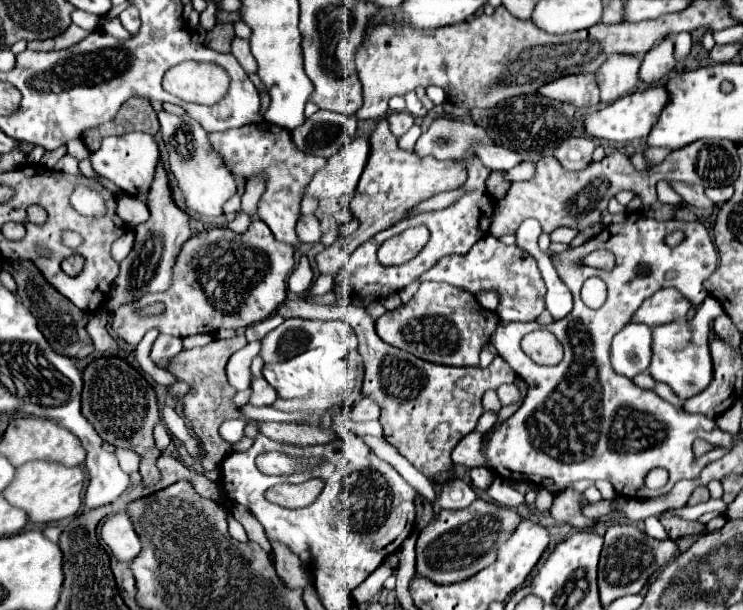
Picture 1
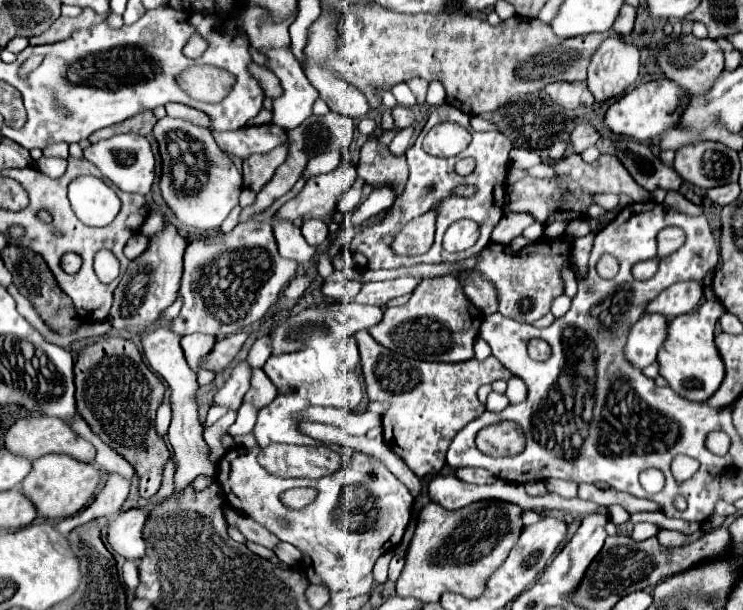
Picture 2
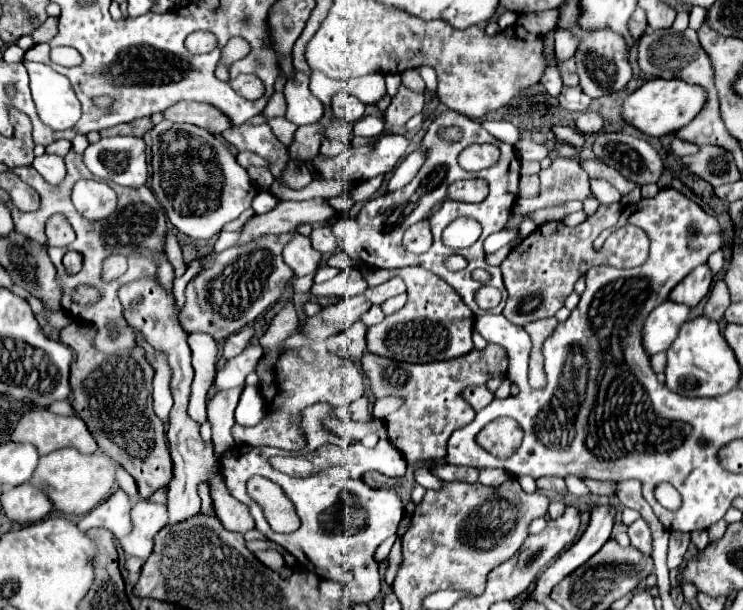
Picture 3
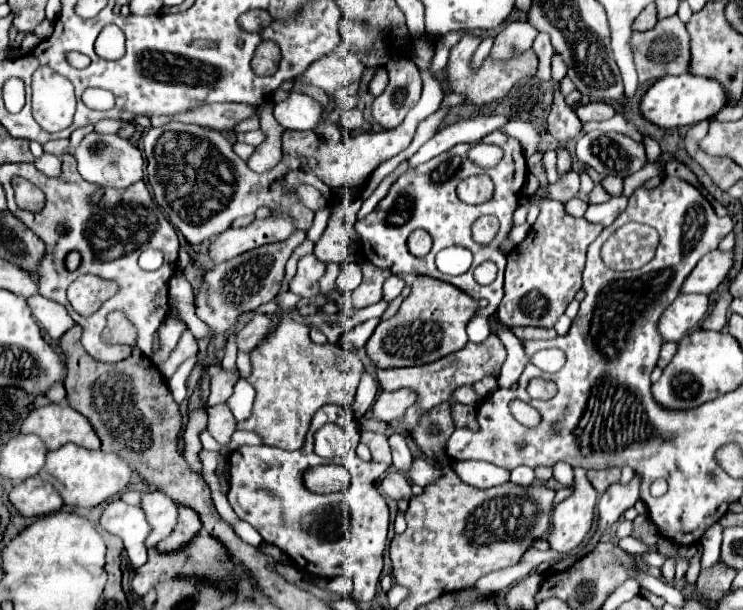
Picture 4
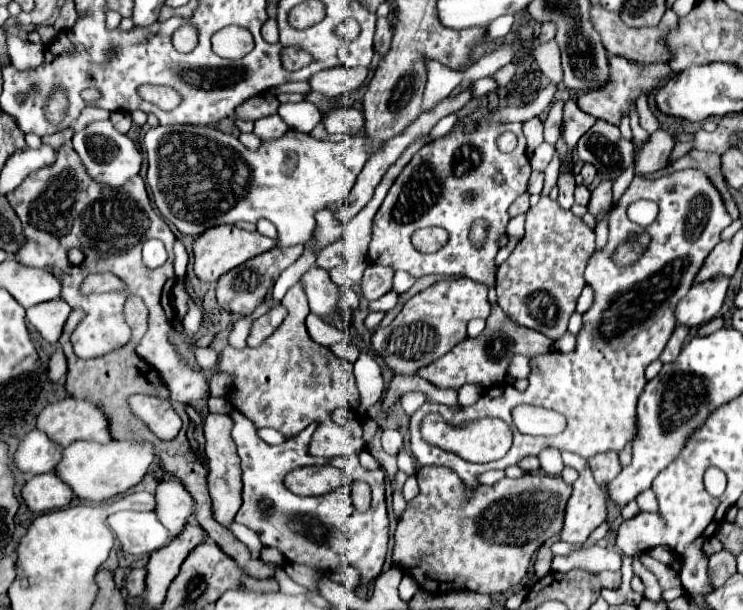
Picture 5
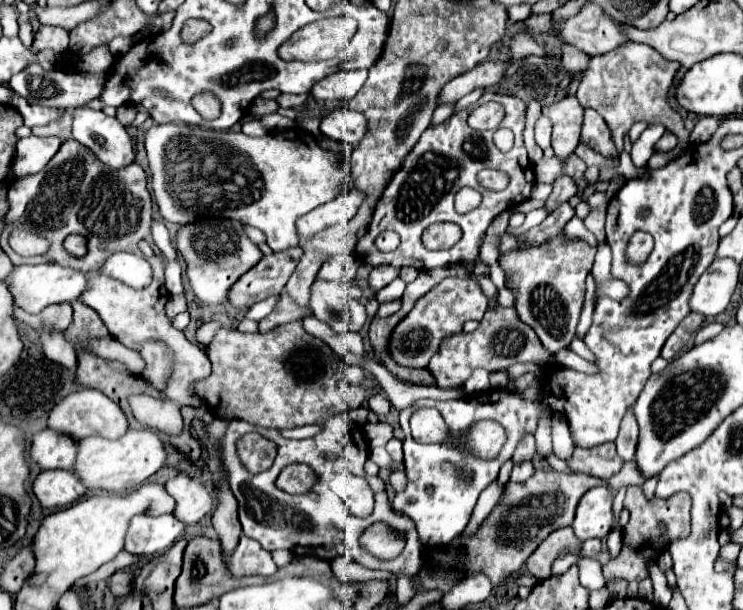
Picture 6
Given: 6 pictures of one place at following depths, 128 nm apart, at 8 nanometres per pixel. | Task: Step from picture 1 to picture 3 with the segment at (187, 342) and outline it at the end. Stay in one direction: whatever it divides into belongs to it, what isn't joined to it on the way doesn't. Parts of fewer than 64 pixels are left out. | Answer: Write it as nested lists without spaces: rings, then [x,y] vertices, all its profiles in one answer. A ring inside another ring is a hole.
[[[204,332],[188,334],[188,344],[192,350],[192,368],[196,372],[194,382],[192,382],[188,416],[192,416],[192,420],[202,426],[206,422],[208,390],[210,390],[214,374],[216,374],[214,364],[216,364],[218,348],[216,348],[214,338],[210,334],[204,334]]]

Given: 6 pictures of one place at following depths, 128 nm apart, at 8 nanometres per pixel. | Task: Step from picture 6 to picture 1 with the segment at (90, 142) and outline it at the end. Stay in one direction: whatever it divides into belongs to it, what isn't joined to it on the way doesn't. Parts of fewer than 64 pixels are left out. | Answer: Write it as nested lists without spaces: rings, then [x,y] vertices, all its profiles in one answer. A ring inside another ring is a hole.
[[[132,132],[132,134],[124,134],[124,136],[110,136],[102,142],[100,150],[90,154],[92,168],[100,176],[108,178],[118,188],[122,188],[126,194],[136,196],[136,198],[142,198],[142,196],[146,198],[148,196],[148,190],[150,190],[154,174],[156,174],[158,160],[160,160],[158,144],[150,134],[144,134],[144,132]]]

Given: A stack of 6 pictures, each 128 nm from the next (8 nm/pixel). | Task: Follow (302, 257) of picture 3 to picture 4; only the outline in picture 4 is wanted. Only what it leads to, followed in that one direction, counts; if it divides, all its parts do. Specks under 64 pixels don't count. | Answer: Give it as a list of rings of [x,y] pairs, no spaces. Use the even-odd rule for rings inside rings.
[[[314,254],[304,256],[298,262],[296,276],[290,280],[290,292],[298,294],[304,300],[318,298],[322,294],[318,280],[324,276],[324,272],[326,272],[326,264],[320,262],[320,260],[316,260]]]

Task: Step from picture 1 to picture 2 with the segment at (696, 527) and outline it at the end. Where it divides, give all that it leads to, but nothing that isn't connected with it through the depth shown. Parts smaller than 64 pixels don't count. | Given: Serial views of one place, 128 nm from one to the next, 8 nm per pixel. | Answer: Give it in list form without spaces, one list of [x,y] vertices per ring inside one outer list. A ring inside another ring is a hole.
[[[662,530],[662,532],[658,534],[658,540],[660,540],[660,544],[662,544],[664,548],[672,550],[672,548],[680,548],[680,546],[686,544],[686,534],[676,532],[676,530]]]

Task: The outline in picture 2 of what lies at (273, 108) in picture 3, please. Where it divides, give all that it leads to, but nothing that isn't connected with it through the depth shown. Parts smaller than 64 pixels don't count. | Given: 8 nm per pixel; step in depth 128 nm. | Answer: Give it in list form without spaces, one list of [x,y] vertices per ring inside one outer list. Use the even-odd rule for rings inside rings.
[[[252,64],[250,72],[260,80],[262,88],[264,88],[264,92],[266,92],[266,98],[276,100],[276,98],[280,98],[280,96],[282,96],[282,86],[280,86],[278,78],[276,78],[270,70],[266,70],[266,68],[258,66],[258,64]]]

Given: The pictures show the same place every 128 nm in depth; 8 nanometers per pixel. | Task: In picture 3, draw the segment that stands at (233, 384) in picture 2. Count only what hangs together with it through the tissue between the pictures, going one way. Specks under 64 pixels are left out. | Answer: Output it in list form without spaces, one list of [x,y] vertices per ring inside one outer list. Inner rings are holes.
[[[242,386],[220,392],[208,400],[208,420],[212,424],[214,446],[234,446],[232,426],[236,424],[234,410],[236,410],[240,392],[242,392]]]

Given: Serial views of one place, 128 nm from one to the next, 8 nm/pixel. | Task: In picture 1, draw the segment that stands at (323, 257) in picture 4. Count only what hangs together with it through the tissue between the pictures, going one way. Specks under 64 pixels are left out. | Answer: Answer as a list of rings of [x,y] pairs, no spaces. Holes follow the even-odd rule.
[[[300,216],[298,224],[296,224],[296,232],[304,244],[318,244],[320,236],[322,236],[320,222],[316,216]]]

